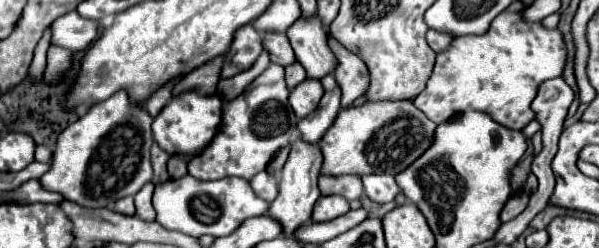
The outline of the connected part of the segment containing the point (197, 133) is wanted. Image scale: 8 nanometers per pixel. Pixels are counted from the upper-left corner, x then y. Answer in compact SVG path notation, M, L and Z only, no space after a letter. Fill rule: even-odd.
M198 89L174 95L152 123L154 141L166 153L198 153L198 151L202 151L216 135L216 127L222 121L222 105L224 105L224 101L220 97L200 93Z

